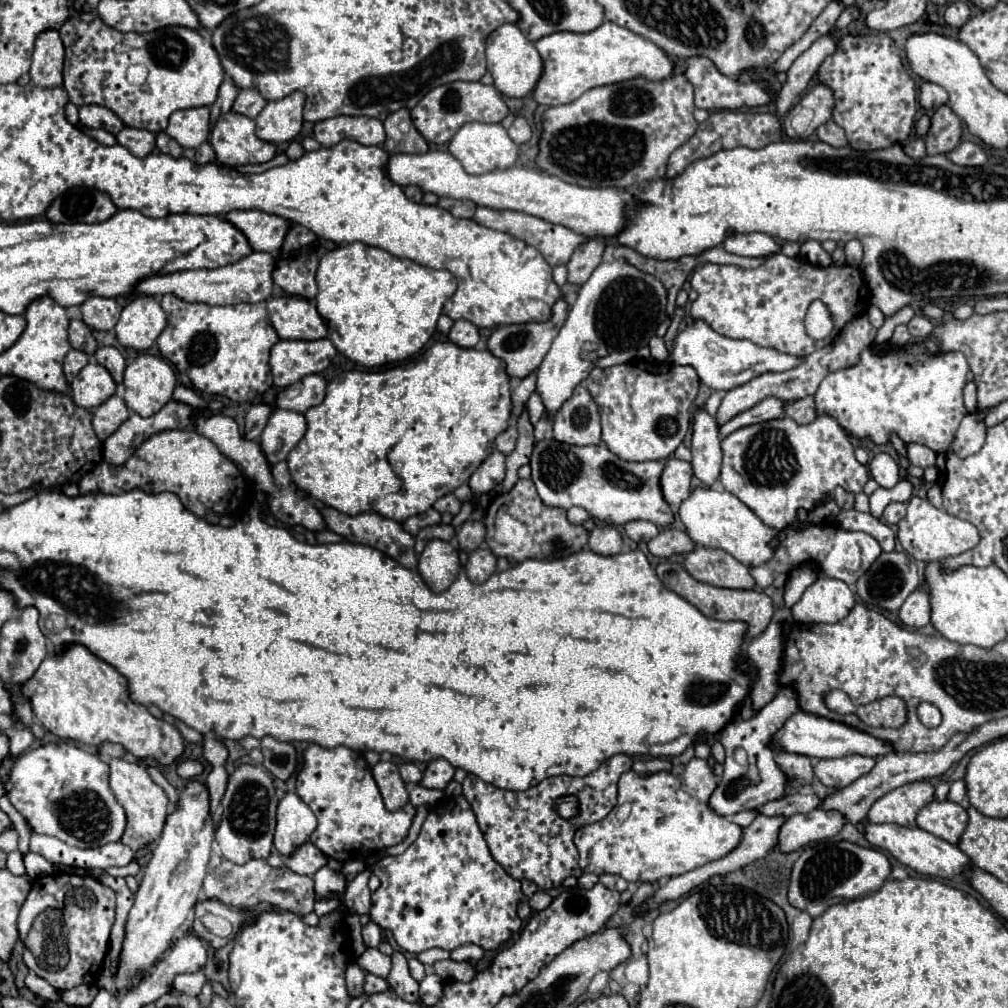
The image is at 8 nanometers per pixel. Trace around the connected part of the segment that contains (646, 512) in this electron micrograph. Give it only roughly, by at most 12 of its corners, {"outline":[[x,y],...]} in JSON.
{"outline":[[603,442],[535,444],[545,506],[623,526],[673,524],[663,460],[625,462]]}

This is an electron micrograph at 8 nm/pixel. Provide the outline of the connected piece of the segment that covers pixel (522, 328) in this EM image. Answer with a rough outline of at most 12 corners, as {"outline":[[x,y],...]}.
{"outline":[[567,300],[547,322],[497,328],[487,348],[525,378],[539,368],[567,318]]}

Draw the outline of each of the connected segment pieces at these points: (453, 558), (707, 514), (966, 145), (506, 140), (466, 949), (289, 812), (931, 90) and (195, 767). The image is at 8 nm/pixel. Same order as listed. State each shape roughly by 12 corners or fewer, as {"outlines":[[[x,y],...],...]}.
{"outlines":[[[429,540],[417,570],[433,592],[447,590],[461,568],[457,550]],[[691,490],[679,518],[695,544],[747,568],[777,532],[727,490]],[[961,142],[947,158],[959,166],[983,166],[985,150]],[[469,122],[449,152],[469,174],[515,164],[517,144],[501,124]],[[475,944],[450,953],[455,962],[479,962],[485,956]],[[297,794],[279,800],[273,844],[289,856],[307,842],[315,814]],[[933,82],[919,88],[919,104],[935,110],[947,104],[947,92]],[[185,758],[177,764],[177,774],[191,780],[203,774],[199,760]]]}

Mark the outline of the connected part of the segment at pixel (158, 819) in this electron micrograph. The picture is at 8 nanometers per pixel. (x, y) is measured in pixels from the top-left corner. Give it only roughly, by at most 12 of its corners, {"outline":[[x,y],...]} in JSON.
{"outline":[[111,758],[109,786],[127,816],[121,842],[157,842],[169,800],[141,764]]}

